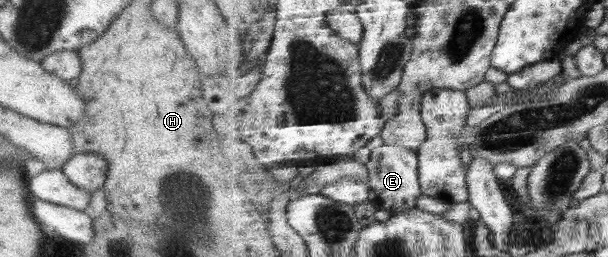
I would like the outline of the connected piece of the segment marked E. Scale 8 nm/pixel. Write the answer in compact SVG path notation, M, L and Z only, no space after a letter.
M383 144L371 151L367 167L370 175L369 187L371 195L369 200L372 201L380 210L386 210L391 216L394 216L416 208L416 200L418 200L418 196L422 193L419 181L418 151L403 146Z

